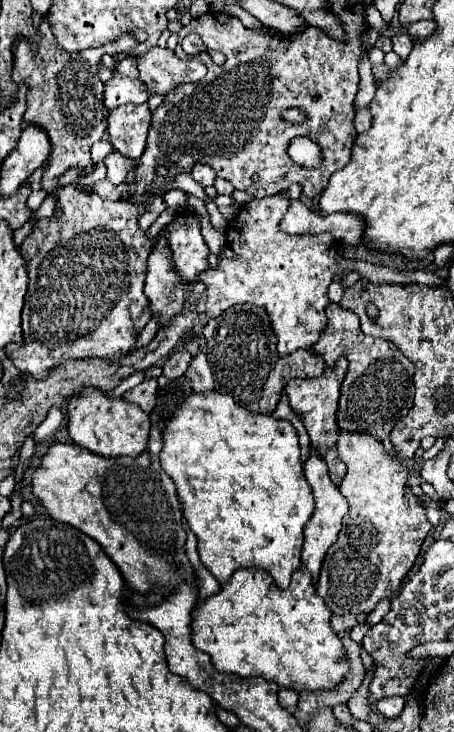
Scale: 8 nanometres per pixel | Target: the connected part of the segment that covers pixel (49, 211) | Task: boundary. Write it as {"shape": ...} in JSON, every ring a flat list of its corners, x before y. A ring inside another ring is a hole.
{"shape":[[47,195,47,199,43,201,43,205,35,211,35,217,49,217,49,215,53,215,55,203,57,203,57,199,53,195]]}

